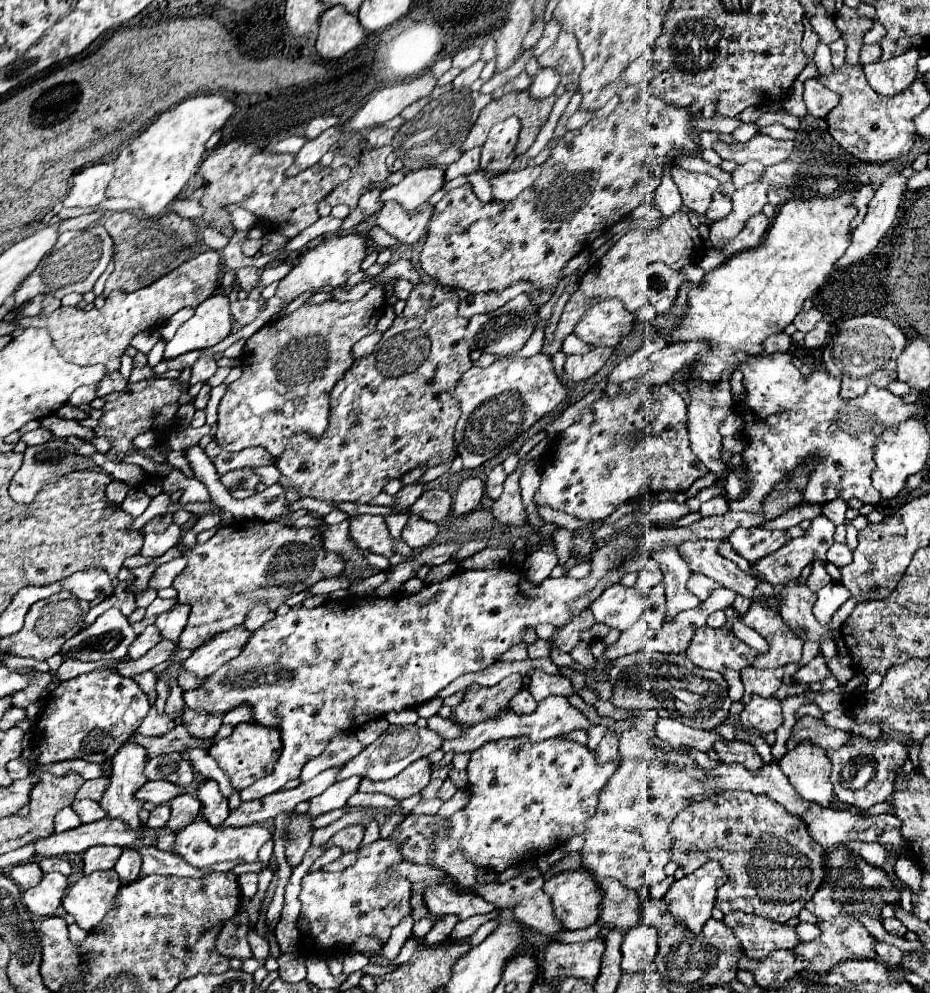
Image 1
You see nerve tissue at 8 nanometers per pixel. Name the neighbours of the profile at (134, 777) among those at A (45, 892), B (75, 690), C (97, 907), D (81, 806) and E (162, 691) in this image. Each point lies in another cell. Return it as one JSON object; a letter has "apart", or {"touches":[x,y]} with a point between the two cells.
{"A":"apart","B":{"touches":[121,746]},"C":"apart","D":{"touches":[103,809]},"E":"apart"}

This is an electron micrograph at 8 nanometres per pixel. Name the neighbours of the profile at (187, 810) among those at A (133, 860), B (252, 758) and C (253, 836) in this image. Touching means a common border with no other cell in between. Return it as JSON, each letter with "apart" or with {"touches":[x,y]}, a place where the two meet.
{"A":"apart","B":"apart","C":{"touches":[185,826]}}

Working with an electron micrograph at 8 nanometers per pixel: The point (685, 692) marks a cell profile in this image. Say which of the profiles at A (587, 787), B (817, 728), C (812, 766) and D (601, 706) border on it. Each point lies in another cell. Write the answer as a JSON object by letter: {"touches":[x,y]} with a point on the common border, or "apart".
{"A":"apart","B":"apart","C":"apart","D":{"touches":[616,706]}}

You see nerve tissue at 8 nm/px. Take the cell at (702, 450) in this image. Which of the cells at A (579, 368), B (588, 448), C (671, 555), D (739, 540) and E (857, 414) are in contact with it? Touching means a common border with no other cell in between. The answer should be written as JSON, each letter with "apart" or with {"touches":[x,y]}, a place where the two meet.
{"A":"apart","B":{"touches":[690,445]},"C":"apart","D":"apart","E":{"touches":[726,477]}}

